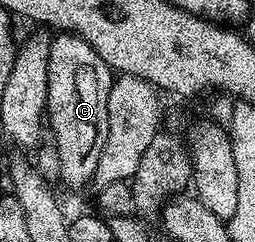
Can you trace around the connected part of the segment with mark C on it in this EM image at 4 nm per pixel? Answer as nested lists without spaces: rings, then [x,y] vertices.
[[[61,32],[56,37],[49,48],[47,122],[53,125],[53,146],[61,165],[61,182],[73,190],[81,190],[92,183],[107,140],[107,96],[115,74],[87,40],[72,32]]]

